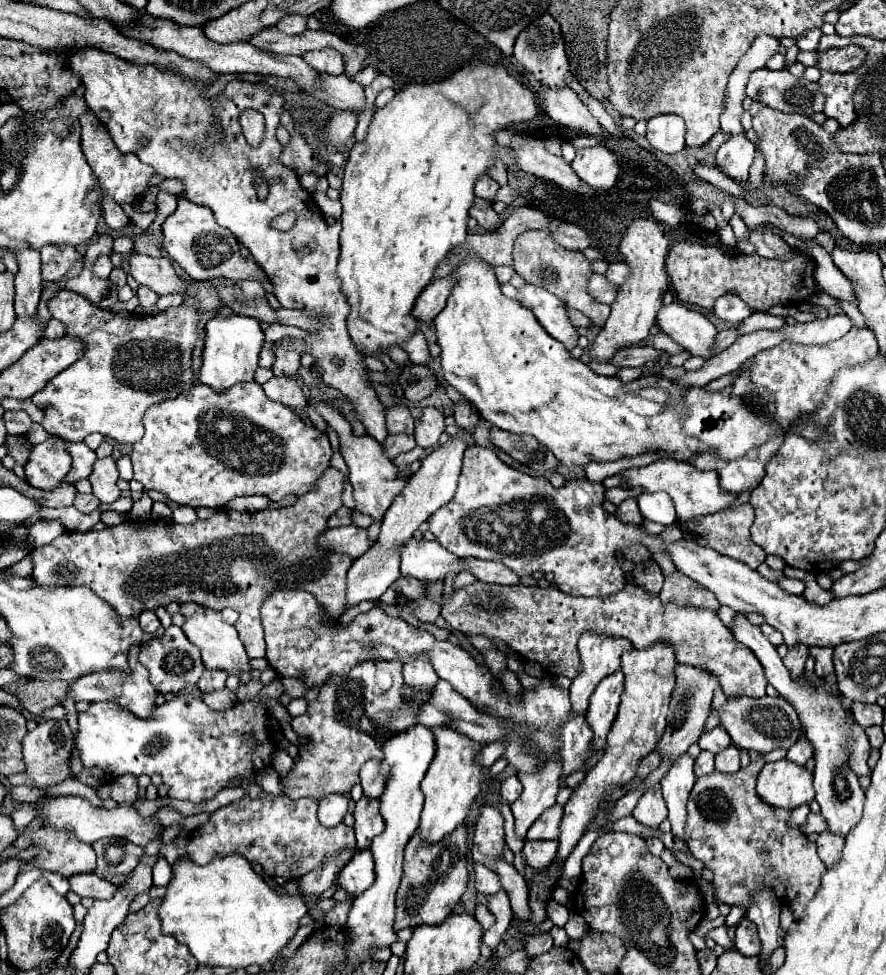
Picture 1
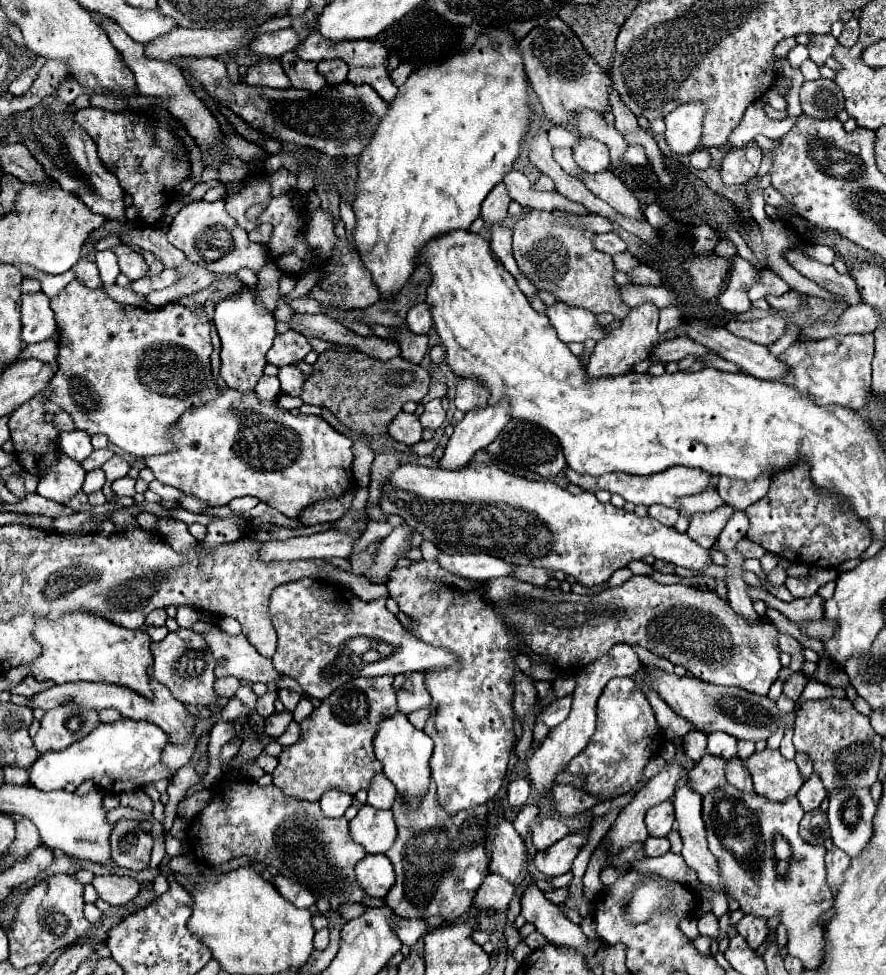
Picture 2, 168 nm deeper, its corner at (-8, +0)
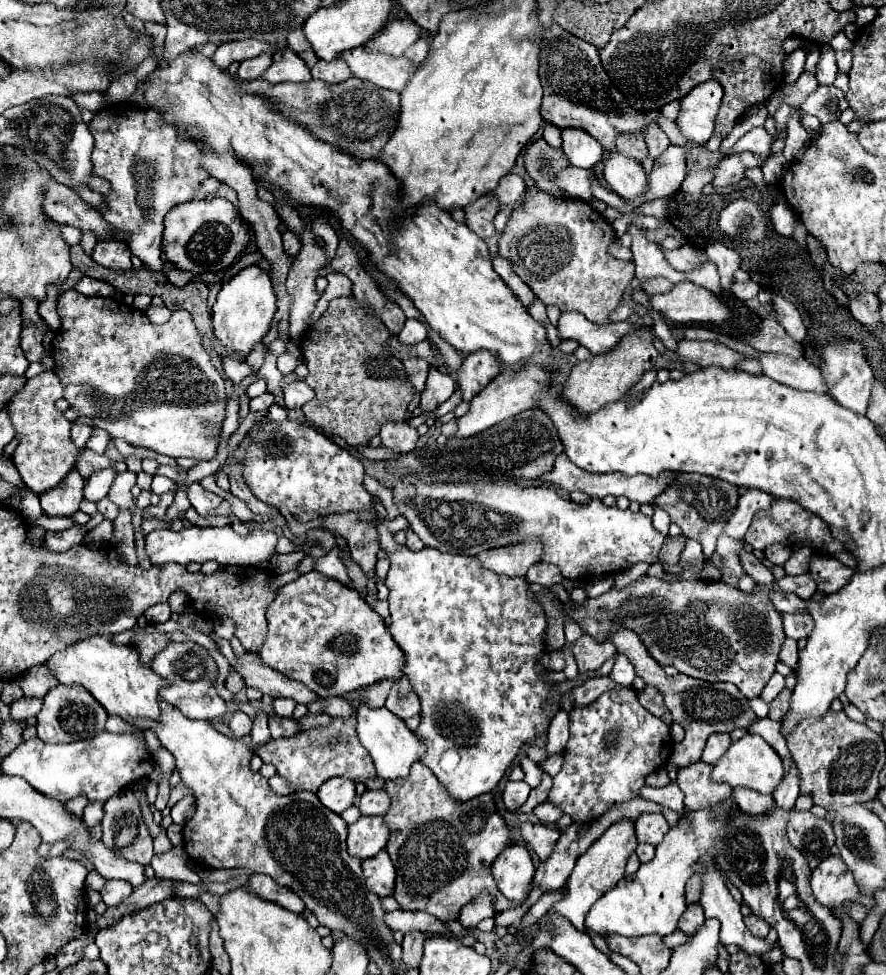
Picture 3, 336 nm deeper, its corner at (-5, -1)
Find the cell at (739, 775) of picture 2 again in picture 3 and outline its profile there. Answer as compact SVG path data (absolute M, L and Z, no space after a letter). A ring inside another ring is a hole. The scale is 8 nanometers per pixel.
M736 787L732 793L734 793L738 807L750 815L758 815L758 813L770 809L770 805L774 805L772 799L762 797L762 793L754 793L752 789L746 789L746 787Z

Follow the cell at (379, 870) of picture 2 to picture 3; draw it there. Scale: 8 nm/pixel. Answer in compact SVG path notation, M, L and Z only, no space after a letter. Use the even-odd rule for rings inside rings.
M382 849L382 853L362 861L362 871L364 871L364 879L366 879L366 889L370 893L374 893L378 897L392 895L396 871L384 849Z

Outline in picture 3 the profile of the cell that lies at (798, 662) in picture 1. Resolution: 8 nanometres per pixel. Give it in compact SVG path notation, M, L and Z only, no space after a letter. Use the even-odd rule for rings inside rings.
M782 689L780 693L778 693L778 697L770 703L770 719L774 719L774 721L780 721L784 715L786 715L786 711L790 709L790 695L792 695L792 691L790 689Z

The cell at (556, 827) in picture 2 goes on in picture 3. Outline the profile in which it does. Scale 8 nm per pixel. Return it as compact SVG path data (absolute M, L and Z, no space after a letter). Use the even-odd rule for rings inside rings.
M524 823L520 827L520 833L522 833L522 839L536 851L540 859L548 857L548 853L554 849L560 837L560 831L556 827L550 827L544 823Z

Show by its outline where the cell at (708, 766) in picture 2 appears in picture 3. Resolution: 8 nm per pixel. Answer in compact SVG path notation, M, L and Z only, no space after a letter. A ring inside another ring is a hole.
M696 761L692 765L678 769L676 785L682 789L684 805L690 811L706 809L732 795L732 787L726 783L712 781L710 773L712 773L712 765L704 761Z

